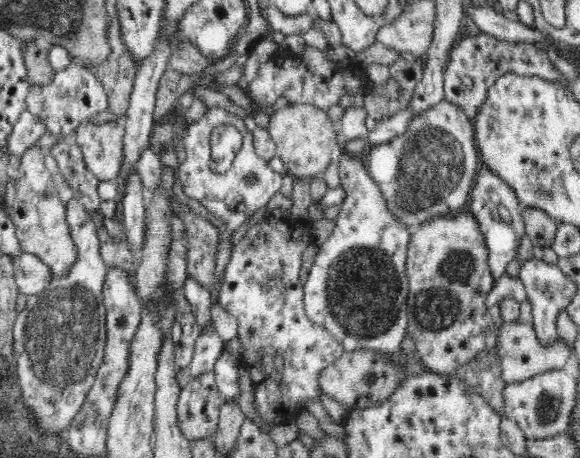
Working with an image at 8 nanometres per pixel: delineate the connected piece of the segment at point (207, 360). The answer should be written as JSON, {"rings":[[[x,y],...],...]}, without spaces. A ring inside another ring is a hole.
{"rings":[[[213,324],[206,332],[201,332],[195,342],[193,357],[189,364],[192,378],[201,376],[202,373],[213,372],[216,361],[220,358],[225,348],[225,342],[214,330]]]}

